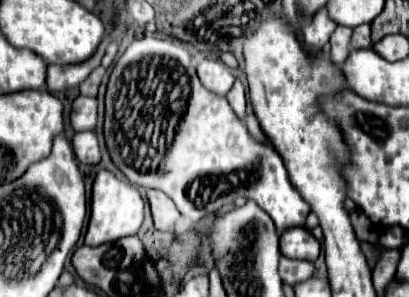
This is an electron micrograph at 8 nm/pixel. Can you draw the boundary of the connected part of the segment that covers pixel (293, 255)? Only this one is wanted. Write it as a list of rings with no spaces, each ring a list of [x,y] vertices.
[[[291,227],[281,233],[281,255],[289,259],[315,261],[319,255],[319,243],[307,229]]]

